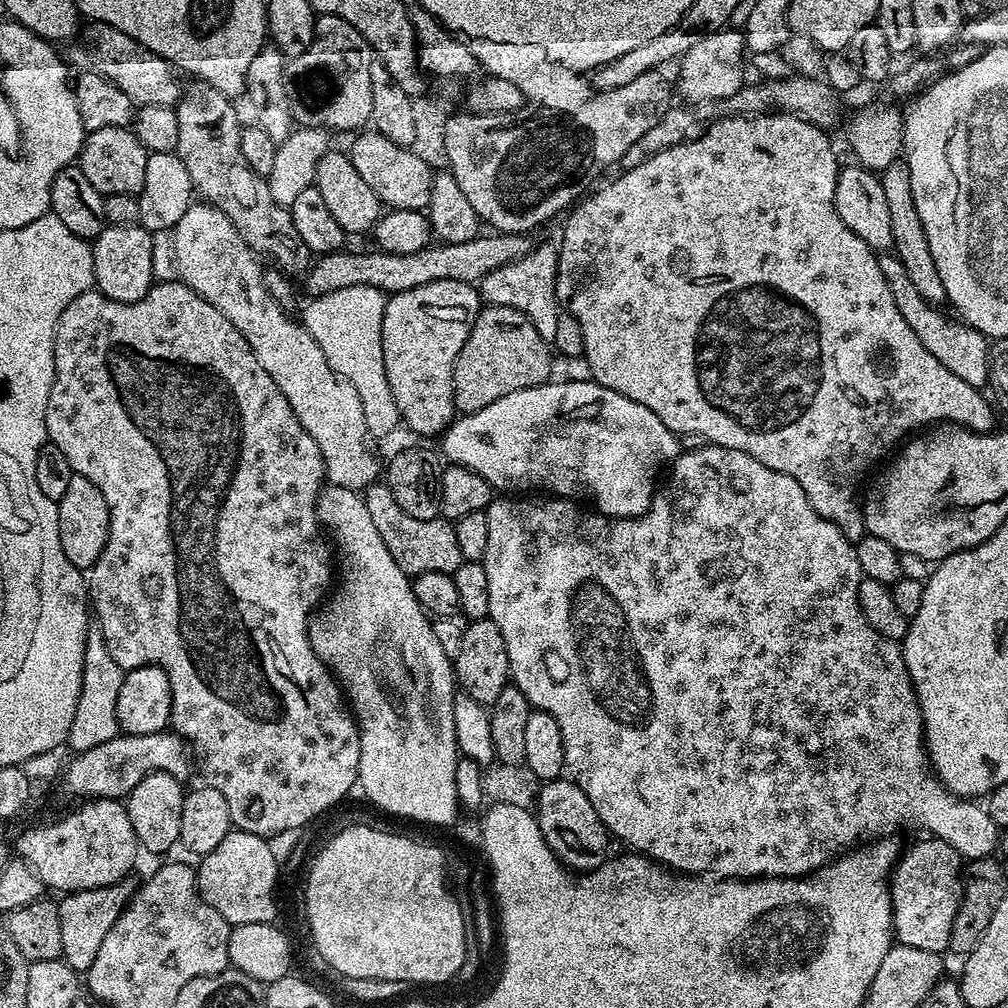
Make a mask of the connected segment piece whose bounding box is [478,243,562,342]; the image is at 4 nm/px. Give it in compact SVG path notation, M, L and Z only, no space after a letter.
M537 243L532 251L520 257L519 260L502 266L498 270L490 270L490 274L486 274L486 278L480 280L478 291L481 301L485 305L510 306L514 310L526 314L526 318L530 318L530 322L534 322L534 330L538 330L538 334L542 334L544 340L554 341L554 330L558 326L558 318L562 315L560 301L556 299L556 275L558 274L559 257L560 254L555 243Z

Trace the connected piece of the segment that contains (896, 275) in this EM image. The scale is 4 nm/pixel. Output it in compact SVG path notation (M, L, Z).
M884 254L879 257L880 269L886 278L886 286L890 286L890 294L894 294L894 303L898 305L898 314L906 318L906 326L914 330L918 342L950 370L950 374L958 374L962 382L970 382L970 386L983 389L988 382L990 374L990 358L988 350L990 347L989 337L983 336L977 328L971 328L959 318L947 316L937 305L931 304L922 294L918 294L918 289L914 282L910 282L910 277L906 274L906 266L894 254Z

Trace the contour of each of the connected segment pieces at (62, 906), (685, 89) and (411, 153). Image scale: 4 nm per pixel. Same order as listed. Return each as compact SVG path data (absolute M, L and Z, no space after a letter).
M129 874L117 884L101 888L87 888L81 892L70 892L59 897L56 909L58 910L58 923L62 926L60 954L75 972L87 973L94 958L98 958L98 949L106 939L110 926L118 922L120 911L137 890L138 880L135 880L134 877L135 875Z
M712 30L707 34L701 35L697 39L694 46L690 46L690 50L679 61L680 67L680 88L678 84L678 92L685 96L687 103L692 106L696 104L704 104L707 100L720 100L727 102L729 98L736 93L737 90L743 88L746 83L744 77L744 56L746 57L746 49L744 47L743 31L728 32L729 30Z
M364 130L355 135L356 139L348 148L351 164L366 184L374 190L383 205L391 209L427 209L432 196L433 169L413 149L398 146L375 130Z

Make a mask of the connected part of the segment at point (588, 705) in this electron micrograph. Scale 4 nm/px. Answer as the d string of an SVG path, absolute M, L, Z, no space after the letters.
M705 443L704 448L696 448L693 452L681 451L680 455L672 461L668 481L657 487L656 495L652 497L652 505L643 516L635 516L629 520L614 520L611 516L601 516L595 511L587 512L579 508L577 501L572 498L536 498L540 500L524 500L528 498L504 498L508 500L493 499L486 511L486 523L490 530L490 538L486 542L486 554L483 566L486 570L486 583L490 590L490 610L488 619L493 620L502 630L502 639L506 642L506 654L510 658L510 680L522 694L532 703L533 709L538 712L550 714L554 722L558 722L558 730L562 730L564 743L564 766L567 775L575 780L577 786L590 798L594 810L598 810L598 818L608 827L609 833L616 836L624 844L629 844L629 849L635 850L639 855L647 856L649 860L663 864L681 874L707 874L712 878L759 878L762 876L805 876L822 867L833 859L836 847L841 844L841 849L848 850L859 845L865 838L884 834L887 828L896 828L899 824L913 824L916 828L925 828L925 833L931 834L937 840L944 840L965 861L977 860L992 856L997 851L1001 829L997 828L994 818L990 818L987 807L978 805L968 798L953 796L943 784L940 783L932 765L928 762L928 753L924 746L924 723L918 706L916 688L912 684L910 674L906 670L904 649L899 643L874 630L870 622L866 622L866 614L858 606L858 586L862 573L858 566L856 545L848 540L834 522L822 518L810 506L802 486L794 478L782 474L778 470L770 470L770 466L762 466L758 458L750 458L742 450L730 450L717 444Z

